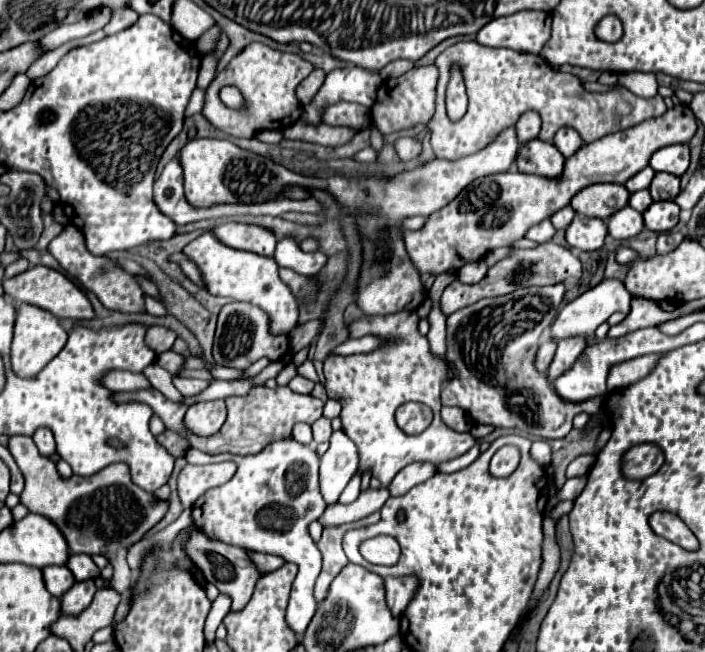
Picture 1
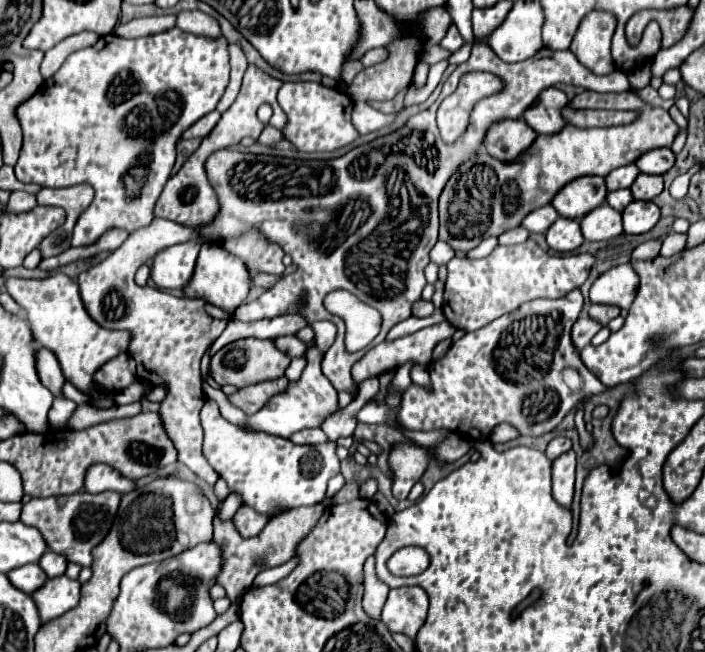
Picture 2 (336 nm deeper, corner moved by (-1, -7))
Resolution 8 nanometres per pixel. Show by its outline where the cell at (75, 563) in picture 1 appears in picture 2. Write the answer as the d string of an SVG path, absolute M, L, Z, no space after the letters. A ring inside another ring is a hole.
M46 551L44 557L40 559L40 567L46 571L48 577L60 577L66 573L68 561L62 555L56 555L54 551Z

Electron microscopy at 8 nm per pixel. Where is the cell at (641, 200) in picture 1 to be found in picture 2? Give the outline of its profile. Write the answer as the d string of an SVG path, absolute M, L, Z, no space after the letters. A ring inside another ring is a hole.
M630 189L612 191L612 193L608 193L608 197L606 197L606 203L608 203L610 207L614 207L616 211L624 211L632 201L634 201L634 197L632 197L632 191L630 191Z

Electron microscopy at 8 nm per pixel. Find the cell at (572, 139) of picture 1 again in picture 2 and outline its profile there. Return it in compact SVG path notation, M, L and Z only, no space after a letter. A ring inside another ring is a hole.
M548 87L548 89L544 89L540 93L540 101L524 113L524 119L538 135L560 133L562 127L566 125L562 121L560 109L566 103L568 103L568 99L566 99L566 95L560 89Z

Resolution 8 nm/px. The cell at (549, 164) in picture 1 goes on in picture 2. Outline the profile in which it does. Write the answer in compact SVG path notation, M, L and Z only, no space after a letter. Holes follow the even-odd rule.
M500 121L490 127L484 145L492 157L500 161L512 161L520 153L524 153L532 141L536 141L536 133L526 125L526 121Z

